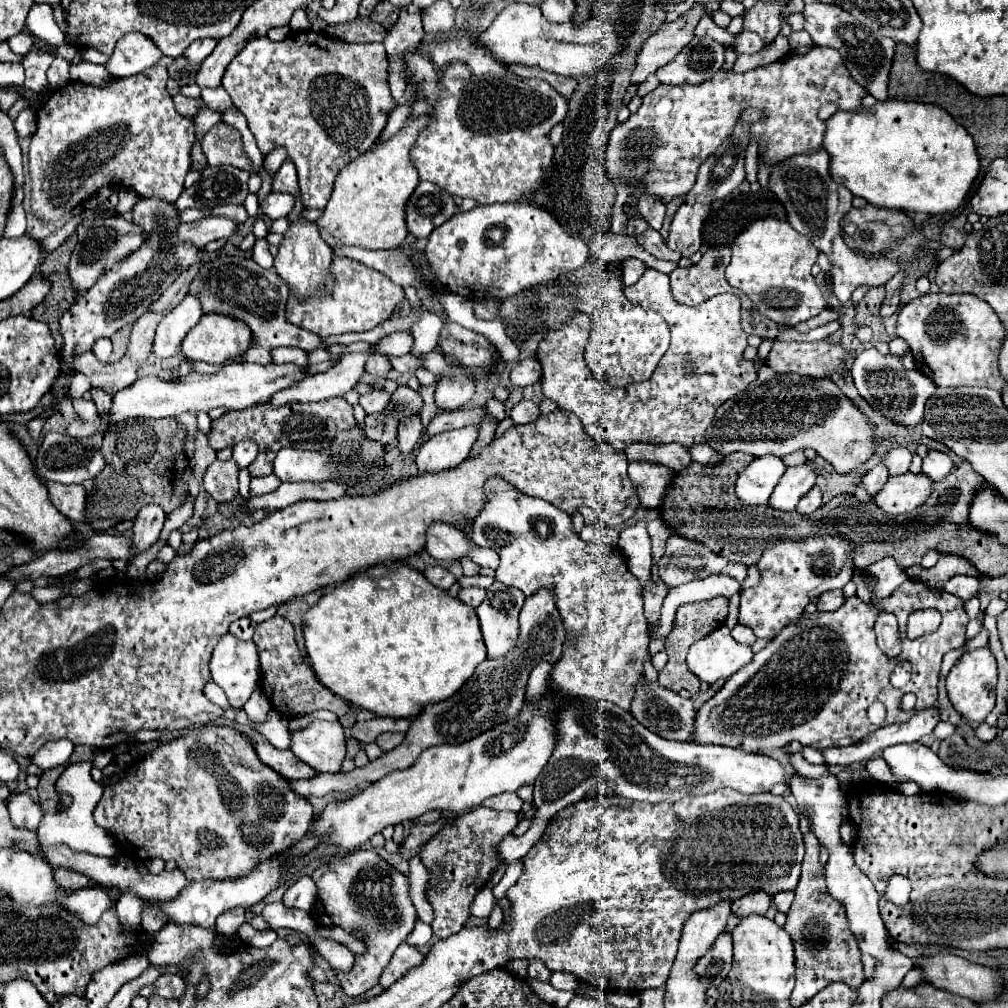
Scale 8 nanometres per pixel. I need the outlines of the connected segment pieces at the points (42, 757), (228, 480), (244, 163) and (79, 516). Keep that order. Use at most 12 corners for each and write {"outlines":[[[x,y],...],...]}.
{"outlines":[[[68,739],[46,743],[32,763],[52,769],[66,763],[74,745]],[[234,459],[214,461],[204,489],[216,501],[238,495]],[[214,125],[202,139],[208,165],[254,171],[240,131]],[[46,483],[52,505],[74,523],[84,523],[86,489]]]}

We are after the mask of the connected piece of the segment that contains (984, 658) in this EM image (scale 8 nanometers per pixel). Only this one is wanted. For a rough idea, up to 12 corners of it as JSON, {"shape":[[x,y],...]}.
{"shape":[[966,651],[946,677],[954,709],[982,723],[996,705],[996,659]]}

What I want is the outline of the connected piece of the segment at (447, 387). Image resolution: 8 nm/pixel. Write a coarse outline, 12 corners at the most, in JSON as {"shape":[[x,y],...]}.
{"shape":[[468,375],[440,379],[436,405],[440,411],[464,407],[474,395]]}

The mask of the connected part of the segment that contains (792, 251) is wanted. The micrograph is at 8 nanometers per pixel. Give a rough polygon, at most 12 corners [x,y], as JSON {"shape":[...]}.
{"shape":[[786,221],[750,223],[726,279],[794,327],[830,307],[818,249]]}

